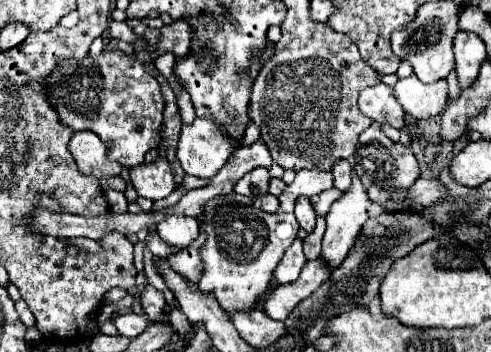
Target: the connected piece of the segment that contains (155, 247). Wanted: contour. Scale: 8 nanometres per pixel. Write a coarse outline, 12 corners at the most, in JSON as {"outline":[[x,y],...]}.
{"outline":[[148,234],[146,242],[154,256],[167,258],[172,246],[158,234]]}

